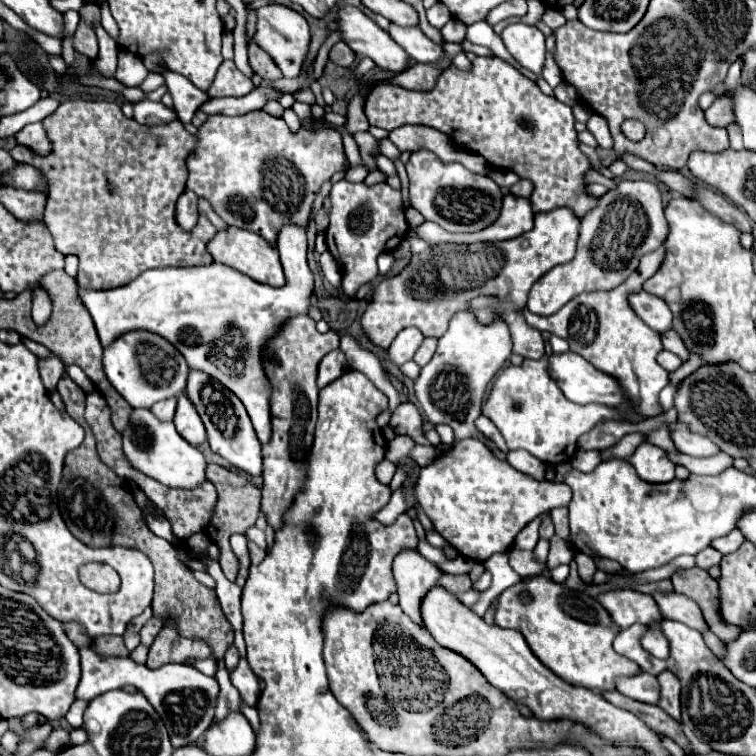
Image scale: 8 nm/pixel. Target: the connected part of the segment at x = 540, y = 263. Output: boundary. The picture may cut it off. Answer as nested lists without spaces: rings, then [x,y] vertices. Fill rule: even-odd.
[[[551,210],[549,214],[537,214],[535,216],[535,226],[533,230],[513,238],[513,240],[503,240],[503,242],[477,242],[477,244],[439,244],[429,248],[427,252],[421,254],[411,254],[409,264],[393,278],[381,280],[371,294],[369,306],[361,314],[361,328],[367,334],[367,338],[387,350],[393,338],[409,326],[415,326],[421,330],[425,338],[441,338],[447,330],[449,320],[453,318],[455,312],[465,310],[473,312],[481,324],[491,324],[497,318],[503,318],[503,322],[509,326],[511,340],[513,340],[513,354],[521,354],[523,358],[539,360],[543,358],[543,338],[541,332],[537,332],[533,326],[529,326],[523,318],[523,308],[527,304],[527,294],[531,286],[547,274],[553,266],[565,264],[575,256],[575,246],[577,246],[577,236],[579,236],[579,220],[573,218],[573,212],[569,210]],[[475,296],[495,296],[499,298],[501,306],[499,308],[471,308],[471,300]]]

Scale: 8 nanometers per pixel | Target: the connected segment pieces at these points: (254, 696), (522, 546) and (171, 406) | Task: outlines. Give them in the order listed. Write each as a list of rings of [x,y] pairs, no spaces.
[[[241,658],[239,664],[233,668],[231,672],[231,682],[233,686],[239,690],[241,698],[249,704],[255,706],[259,700],[259,678],[255,676],[255,672],[251,670],[247,658]]]
[[[543,513],[539,515],[535,520],[531,521],[521,532],[516,536],[514,547],[520,550],[533,550],[539,540],[539,526],[541,520],[548,513]]]
[[[167,398],[167,400],[153,404],[151,410],[153,410],[153,414],[157,414],[157,418],[171,420],[175,416],[175,404],[177,404],[177,398]]]

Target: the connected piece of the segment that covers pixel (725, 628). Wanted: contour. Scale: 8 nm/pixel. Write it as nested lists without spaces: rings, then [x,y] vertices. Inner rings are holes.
[[[689,568],[673,574],[671,578],[675,592],[689,596],[695,600],[705,616],[705,622],[709,624],[711,632],[719,636],[721,640],[729,640],[737,636],[737,626],[727,624],[721,616],[721,604],[719,604],[719,584],[701,568]]]

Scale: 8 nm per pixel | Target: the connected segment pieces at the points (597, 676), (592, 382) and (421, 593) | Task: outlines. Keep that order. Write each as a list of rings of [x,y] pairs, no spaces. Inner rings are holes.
[[[537,576],[519,582],[505,590],[495,602],[495,624],[501,628],[519,630],[531,652],[559,678],[573,686],[583,686],[593,692],[613,690],[613,678],[639,674],[637,664],[613,650],[617,628],[609,612],[593,598],[573,592],[567,586],[555,584],[547,576]]]
[[[571,350],[563,354],[551,354],[547,358],[547,370],[565,398],[571,402],[595,402],[605,406],[619,406],[625,402],[615,378],[597,372],[597,368],[593,368],[589,362],[585,362],[585,358],[573,354]]]
[[[407,550],[393,562],[393,576],[397,578],[399,588],[399,606],[419,626],[423,626],[421,602],[441,574],[443,572],[433,562],[425,560],[417,550]]]

